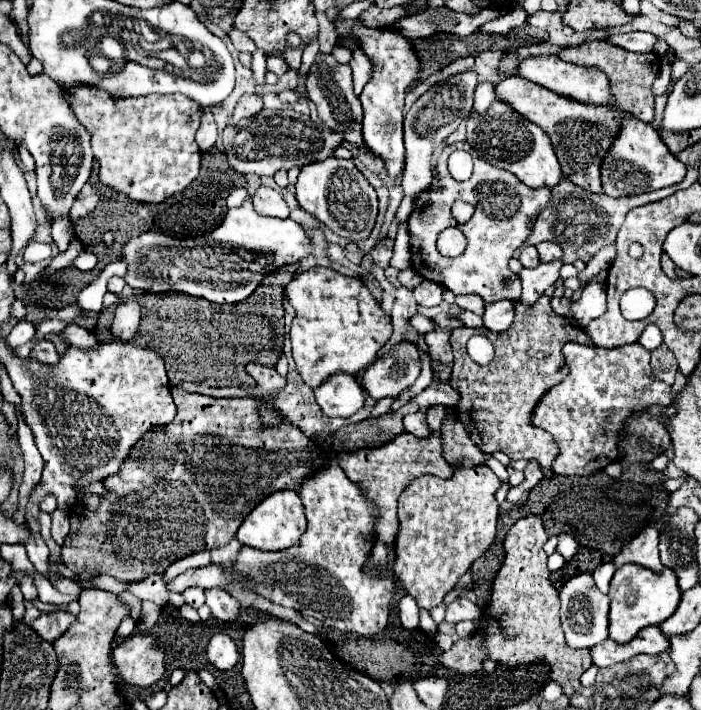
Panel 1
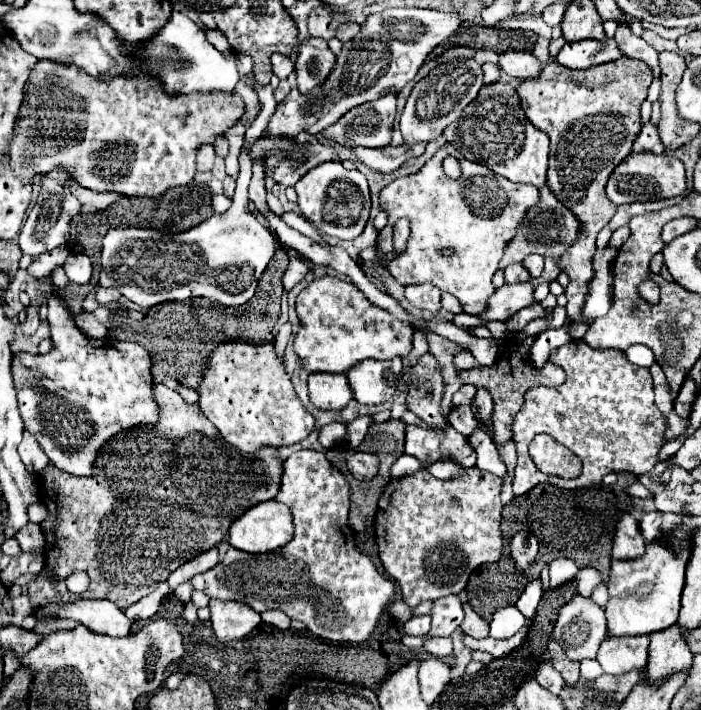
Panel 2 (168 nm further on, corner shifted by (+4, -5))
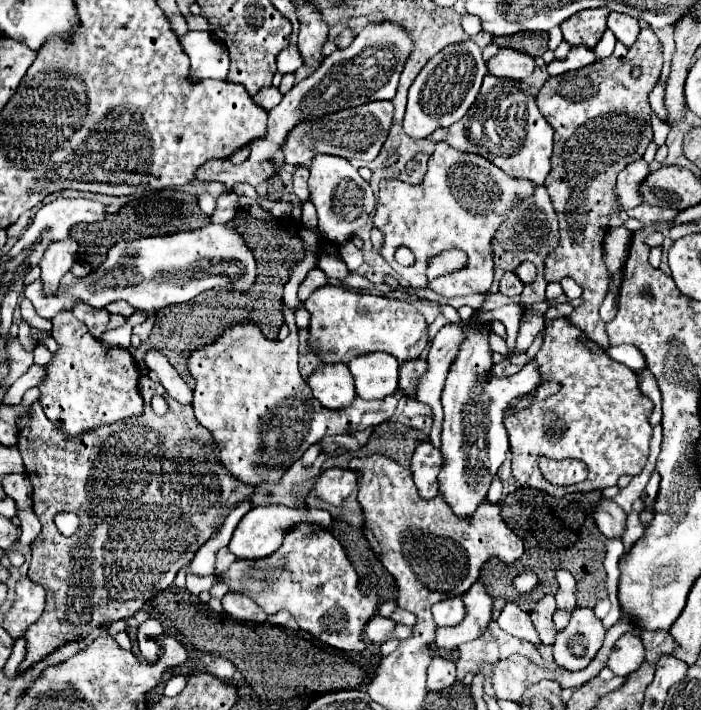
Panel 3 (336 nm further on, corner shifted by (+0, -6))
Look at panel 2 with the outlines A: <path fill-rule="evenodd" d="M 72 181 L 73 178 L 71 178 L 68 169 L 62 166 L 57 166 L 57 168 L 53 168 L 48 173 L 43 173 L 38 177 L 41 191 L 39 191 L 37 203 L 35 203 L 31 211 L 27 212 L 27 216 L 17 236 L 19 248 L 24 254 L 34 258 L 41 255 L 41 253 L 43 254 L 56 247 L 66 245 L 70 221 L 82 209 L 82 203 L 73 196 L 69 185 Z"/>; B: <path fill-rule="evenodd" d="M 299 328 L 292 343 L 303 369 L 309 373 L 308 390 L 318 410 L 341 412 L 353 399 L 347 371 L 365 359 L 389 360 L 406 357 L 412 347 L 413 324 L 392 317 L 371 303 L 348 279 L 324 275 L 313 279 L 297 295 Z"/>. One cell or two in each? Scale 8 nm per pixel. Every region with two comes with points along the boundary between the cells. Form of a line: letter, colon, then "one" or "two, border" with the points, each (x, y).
A: one
B: two, border (310, 374), (320, 371), (329, 373), (341, 372), (345, 374)

